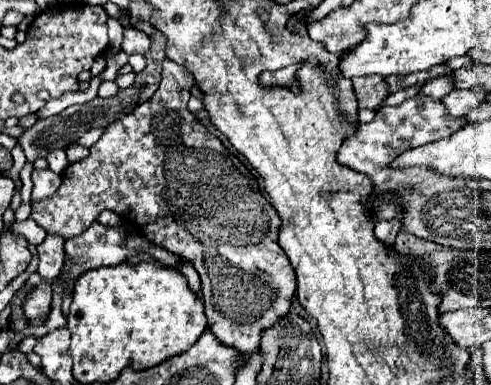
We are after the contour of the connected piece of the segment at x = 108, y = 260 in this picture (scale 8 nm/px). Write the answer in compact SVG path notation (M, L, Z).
M98 220L92 222L92 226L82 232L78 238L72 238L66 242L66 258L74 264L70 266L70 276L76 280L80 274L92 270L92 268L98 268L98 266L114 266L114 264L122 264L126 258L138 254L138 252L148 252L152 254L154 258L158 258L160 262L168 264L168 266L174 266L178 262L178 258L174 258L172 252L168 252L166 248L160 248L152 242L148 242L144 236L132 236L128 240L124 240L124 234L126 234L126 226L118 226L118 228L110 228L110 226L104 226L100 224Z

